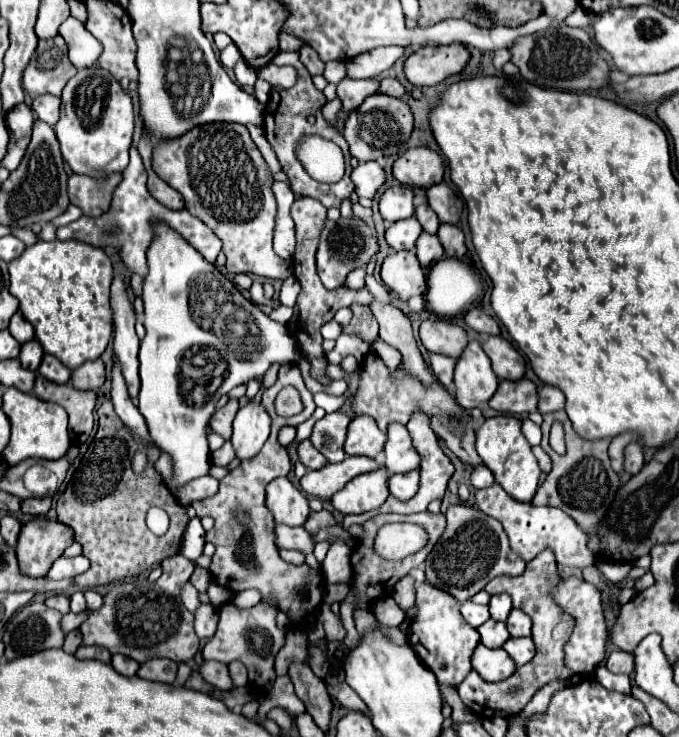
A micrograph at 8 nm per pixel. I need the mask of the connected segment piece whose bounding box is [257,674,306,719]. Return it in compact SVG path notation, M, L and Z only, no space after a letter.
M288 674L286 676L278 676L276 682L274 682L272 692L266 698L260 698L259 703L257 716L260 719L265 718L274 706L282 706L282 708L290 710L294 716L298 716L298 714L302 714L306 710L304 704L294 694L294 686L292 686L292 680L288 678Z

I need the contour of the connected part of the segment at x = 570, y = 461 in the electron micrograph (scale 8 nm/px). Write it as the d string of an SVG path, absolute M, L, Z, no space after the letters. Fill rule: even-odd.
M564 410L558 412L550 412L544 414L544 422L542 422L542 448L544 452L552 458L552 470L546 476L546 480L538 486L532 504L534 506L556 506L560 510L564 510L586 534L592 534L592 530L596 530L598 520L604 518L608 504L612 504L612 498L616 496L616 490L620 488L620 480L618 474L612 470L610 466L610 458L608 458L608 438L596 440L596 442L588 442L582 440L574 430L572 430L572 422L566 416ZM554 420L560 420L564 424L566 430L566 454L558 456L550 444L548 444L548 432Z

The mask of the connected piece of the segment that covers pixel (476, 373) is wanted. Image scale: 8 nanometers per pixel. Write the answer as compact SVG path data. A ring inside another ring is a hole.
M470 340L462 356L458 358L454 384L456 402L466 410L480 406L494 396L498 388L498 378L490 366L490 358L484 354L476 340Z

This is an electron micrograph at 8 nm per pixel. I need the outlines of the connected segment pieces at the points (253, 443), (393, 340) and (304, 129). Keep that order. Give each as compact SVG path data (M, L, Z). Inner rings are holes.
M248 400L248 404L244 404L238 410L234 418L232 444L240 460L252 458L252 454L258 454L258 450L264 446L270 434L270 422L272 420L266 408L254 400Z
M370 302L368 308L370 308L370 312L374 314L374 318L380 326L382 340L400 350L400 354L404 358L402 360L404 370L418 376L424 384L432 384L434 376L424 366L422 354L420 354L420 350L416 346L416 340L412 336L410 320L394 306L384 306L380 302Z
M278 52L276 58L272 60L276 66L282 66L282 64L290 64L296 68L298 72L298 80L292 88L288 90L282 90L282 88L272 88L270 92L270 102L266 104L266 112L264 112L264 132L266 132L266 138L268 142L272 144L272 148L276 150L276 156L278 160L282 162L282 168L284 172L288 174L290 178L290 186L294 190L294 194L300 194L300 196L312 196L316 198L318 202L322 202L326 208L332 208L332 206L340 206L340 202L352 194L354 190L354 184L350 180L350 174L352 174L352 166L350 166L350 152L348 152L348 144L344 140L344 136L326 124L324 116L322 116L322 106L326 102L324 94L320 90L316 90L316 86L312 84L312 76L310 72L306 70L306 66L300 62L298 58L298 52ZM306 134L318 134L322 138L328 138L332 142L336 142L342 152L344 152L344 158L346 158L346 176L336 182L336 184L320 184L316 180L312 180L306 170L302 168L300 160L296 158L296 144L298 144L298 138L300 136L306 136Z

